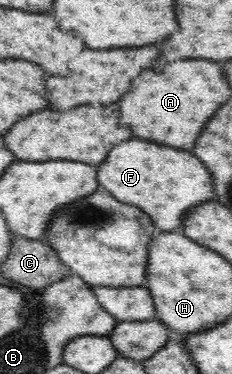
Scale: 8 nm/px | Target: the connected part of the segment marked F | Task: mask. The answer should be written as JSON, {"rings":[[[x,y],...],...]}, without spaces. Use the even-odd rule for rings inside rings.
{"rings":[[[138,139],[122,141],[114,149],[110,149],[104,163],[99,163],[94,168],[99,187],[108,190],[118,201],[145,211],[154,222],[157,232],[181,230],[181,221],[191,207],[216,199],[211,173],[200,159],[193,153],[178,151],[172,147],[158,145],[158,143],[138,141]]]}

